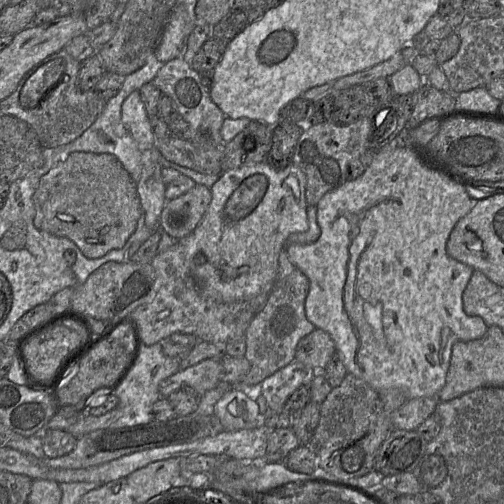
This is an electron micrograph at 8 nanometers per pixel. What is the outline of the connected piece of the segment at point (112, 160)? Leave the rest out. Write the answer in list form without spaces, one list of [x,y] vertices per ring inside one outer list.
[[[73,152],[45,174],[33,195],[34,226],[73,241],[89,259],[123,248],[135,232],[142,207],[137,184],[113,154]]]

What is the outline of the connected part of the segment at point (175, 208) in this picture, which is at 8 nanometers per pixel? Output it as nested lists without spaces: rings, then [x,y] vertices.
[[[196,183],[187,193],[166,202],[159,219],[160,230],[175,240],[189,235],[201,222],[211,199],[211,189]]]

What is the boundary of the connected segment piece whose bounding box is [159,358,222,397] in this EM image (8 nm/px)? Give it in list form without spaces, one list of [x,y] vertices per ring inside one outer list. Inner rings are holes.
[[[209,358],[201,362],[179,369],[176,373],[161,381],[159,392],[161,397],[183,388],[192,387],[200,392],[213,389],[220,383],[222,363],[219,358]]]

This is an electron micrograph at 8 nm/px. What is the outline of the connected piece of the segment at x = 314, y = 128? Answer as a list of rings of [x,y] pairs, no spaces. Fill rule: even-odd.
[[[360,117],[355,122],[337,126],[329,122],[310,125],[299,137],[291,162],[298,166],[306,177],[305,196],[307,205],[317,206],[328,192],[337,189],[347,181],[348,166],[368,147],[372,134],[372,120]]]

